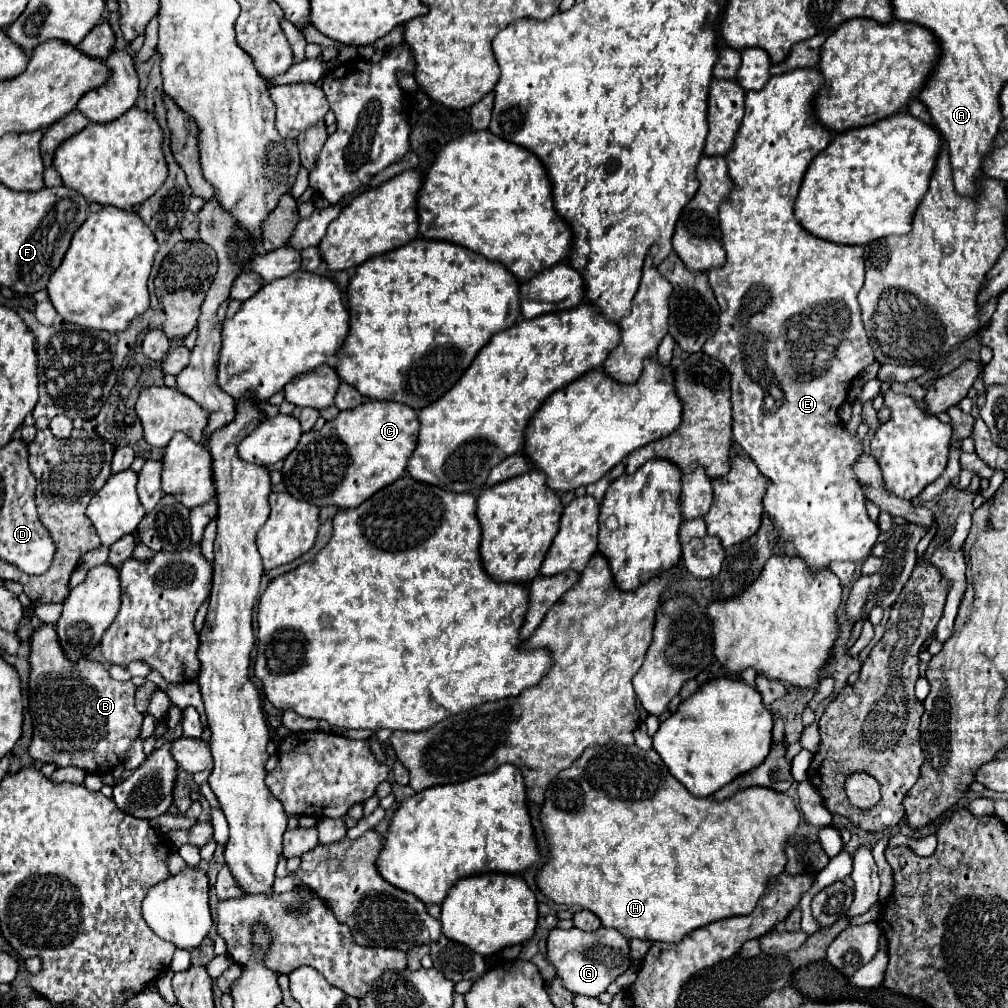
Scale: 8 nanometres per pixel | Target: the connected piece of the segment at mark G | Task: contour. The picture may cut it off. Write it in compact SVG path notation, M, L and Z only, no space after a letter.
M604 926L596 932L554 928L548 936L548 960L556 966L564 988L582 996L600 996L620 974L630 968L630 942L618 930Z

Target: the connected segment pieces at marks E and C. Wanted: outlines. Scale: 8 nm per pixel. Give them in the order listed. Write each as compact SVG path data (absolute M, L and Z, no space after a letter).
M798 68L798 70L790 70L786 74L780 74L780 76L772 76L768 80L768 84L758 92L746 92L744 118L740 122L736 136L734 136L734 146L724 156L726 164L728 164L730 180L734 184L728 198L718 208L720 230L722 230L720 240L722 240L722 248L726 250L726 262L720 268L710 268L710 272L708 272L710 288L714 290L714 296L720 304L720 320L718 320L720 324L718 324L718 330L714 332L714 336L708 338L702 348L704 354L720 360L724 364L724 368L728 368L730 392L732 392L732 396L730 396L730 400L732 400L732 436L744 448L744 452L752 458L752 462L756 464L760 474L766 476L770 482L766 486L766 496L762 500L764 512L770 516L776 532L784 540L788 540L796 546L796 552L806 560L806 564L812 570L828 568L828 562L832 562L832 560L850 560L850 562L864 560L866 556L870 556L870 552L878 540L878 534L880 534L878 524L874 520L870 520L870 516L866 512L864 492L860 488L860 482L856 480L856 474L852 472L852 464L856 464L856 460L864 454L862 440L856 434L850 434L846 430L844 422L838 418L838 408L846 400L850 382L866 366L870 366L874 362L874 352L872 352L868 336L864 332L864 324L860 318L860 304L856 300L856 296L864 284L862 248L860 246L842 246L842 244L832 244L832 242L820 240L820 238L808 234L804 228L800 228L800 224L794 218L794 200L798 196L802 176L804 176L808 164L812 162L812 158L816 158L830 142L830 132L822 124L816 122L814 108L812 108L812 102L814 102L814 96L816 96L820 84L822 84L822 76L816 68Z
M366 400L352 410L340 412L334 420L328 420L320 430L310 430L300 436L296 452L290 452L282 464L282 482L286 492L298 500L316 506L336 506L336 508L356 508L368 496L376 494L380 488L396 482L406 472L406 462L416 446L420 422L416 412L406 404L386 402L386 400Z

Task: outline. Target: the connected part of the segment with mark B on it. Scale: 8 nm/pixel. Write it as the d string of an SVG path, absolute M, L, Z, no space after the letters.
M42 624L38 628L38 632L34 630L32 634L32 646L30 646L30 682L28 682L28 694L32 696L30 700L30 712L32 712L32 722L34 722L34 736L32 736L32 742L28 746L28 754L38 760L38 762L50 762L50 764L56 764L58 768L64 768L64 766L74 766L74 768L80 768L84 772L90 772L90 774L102 774L102 772L108 772L112 770L114 766L122 764L128 750L130 750L130 744L140 736L140 728L142 728L142 714L134 708L134 684L132 682L116 682L110 678L108 670L100 664L100 662L92 662L92 660L80 660L78 664L70 662L60 644L58 644L58 638L56 638L56 630L54 626L50 624Z

